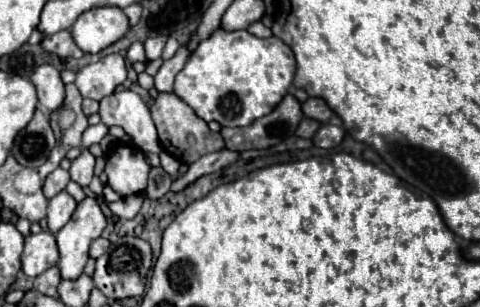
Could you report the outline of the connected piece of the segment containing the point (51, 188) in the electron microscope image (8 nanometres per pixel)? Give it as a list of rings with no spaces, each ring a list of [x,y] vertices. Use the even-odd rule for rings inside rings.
[[[54,169],[48,177],[46,177],[46,181],[44,181],[44,197],[46,199],[50,199],[50,197],[54,197],[56,193],[60,193],[66,185],[68,185],[68,181],[70,181],[70,175],[68,175],[68,171],[64,171],[64,169]]]

